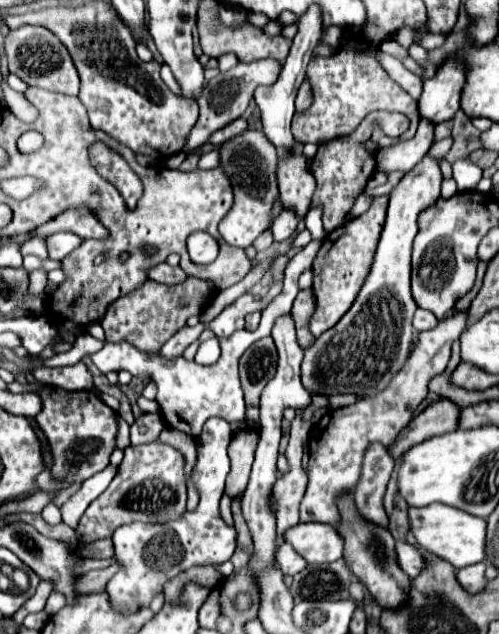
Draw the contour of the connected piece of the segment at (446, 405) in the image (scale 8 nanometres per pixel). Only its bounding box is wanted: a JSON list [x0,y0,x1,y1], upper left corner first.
[387,400,459,460]

